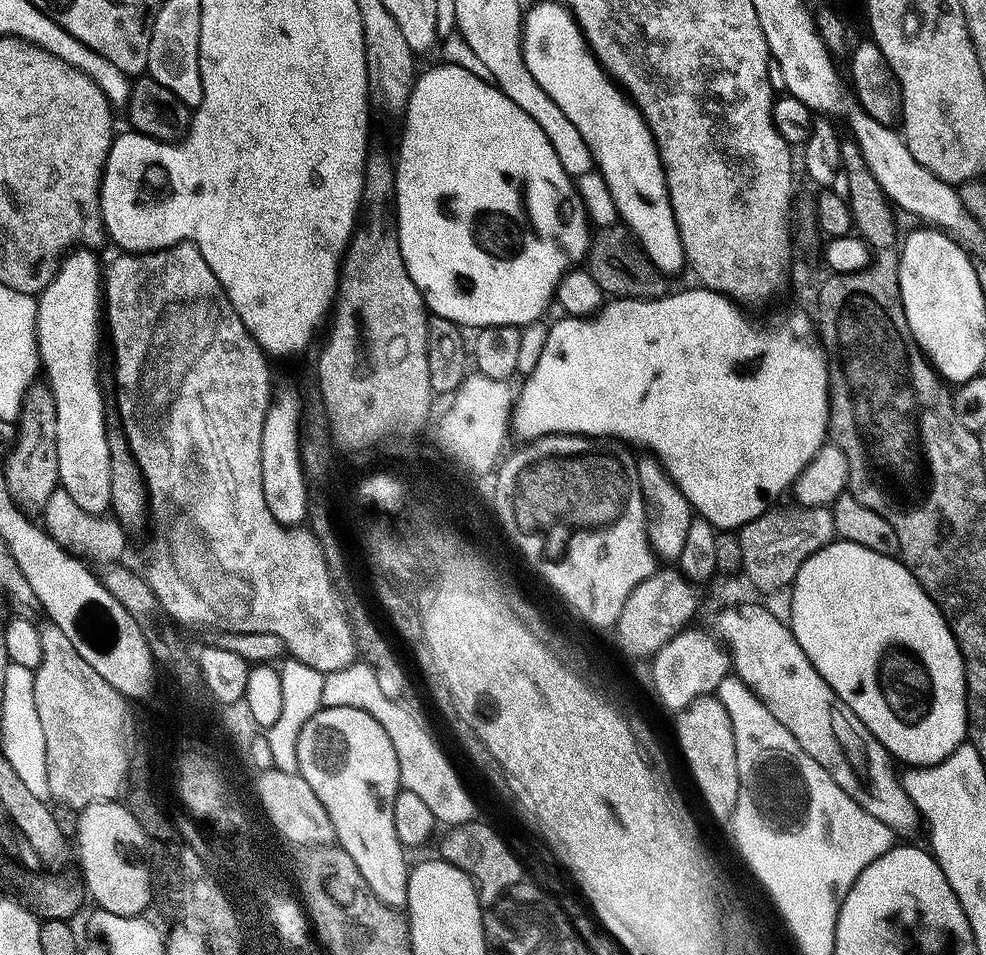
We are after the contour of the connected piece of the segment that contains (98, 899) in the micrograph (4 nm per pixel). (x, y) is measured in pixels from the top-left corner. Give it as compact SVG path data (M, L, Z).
M99 800L79 809L74 852L76 848L76 856L80 859L78 872L87 895L99 911L138 916L148 903L153 903L151 877L142 855L142 845L146 840L144 831L128 806L120 800Z

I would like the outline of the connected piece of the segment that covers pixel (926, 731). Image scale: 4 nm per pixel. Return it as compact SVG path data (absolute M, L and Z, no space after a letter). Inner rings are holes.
M837 539L835 542L827 544L822 550L818 550L798 570L795 580L790 585L793 598L793 612L790 627L794 638L798 638L798 646L810 658L814 670L826 678L826 682L858 714L858 718L878 738L878 742L888 751L889 756L900 760L904 766L915 766L918 768L928 768L931 764L942 762L955 748L965 743L968 735L968 711L966 710L966 694L964 693L964 663L962 654L958 650L956 640L952 632L948 629L948 622L944 615L938 610L938 606L922 590L922 586L912 577L910 570L899 559L874 554L874 550L866 550L866 546L858 546L854 542L846 542Z

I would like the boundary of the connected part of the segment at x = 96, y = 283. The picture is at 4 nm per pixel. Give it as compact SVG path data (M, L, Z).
M83 246L69 251L60 261L60 269L45 286L36 301L36 351L43 379L52 392L58 418L58 474L59 487L82 510L105 513L110 498L110 446L108 426L104 416L104 396L100 393L100 376L96 373L96 355L100 352L102 334L102 264L96 261L97 253Z

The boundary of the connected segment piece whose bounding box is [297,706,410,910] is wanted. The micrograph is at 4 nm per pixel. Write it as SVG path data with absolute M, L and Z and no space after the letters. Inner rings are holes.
M321 706L298 734L297 766L300 776L310 782L310 790L318 794L318 802L326 806L326 814L330 814L339 847L344 848L350 858L354 858L358 874L366 878L370 890L386 906L403 909L408 902L410 863L404 857L405 845L401 844L394 830L394 798L400 793L402 785L398 754L394 754L394 742L390 742L389 735L364 709Z

